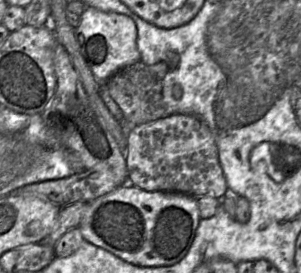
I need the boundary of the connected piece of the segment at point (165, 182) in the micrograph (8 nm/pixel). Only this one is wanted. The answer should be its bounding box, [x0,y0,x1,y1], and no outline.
[124,114,228,199]

